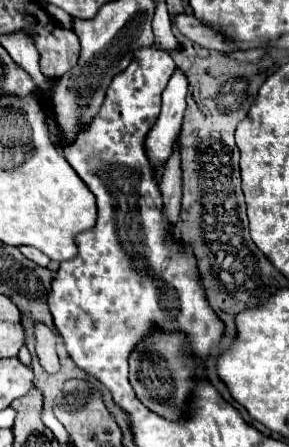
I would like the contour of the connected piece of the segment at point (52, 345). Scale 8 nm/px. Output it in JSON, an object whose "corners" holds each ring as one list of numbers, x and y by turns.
{"corners":[[36,323,36,357,46,373,56,373,60,369,56,353,56,335,46,327]]}

